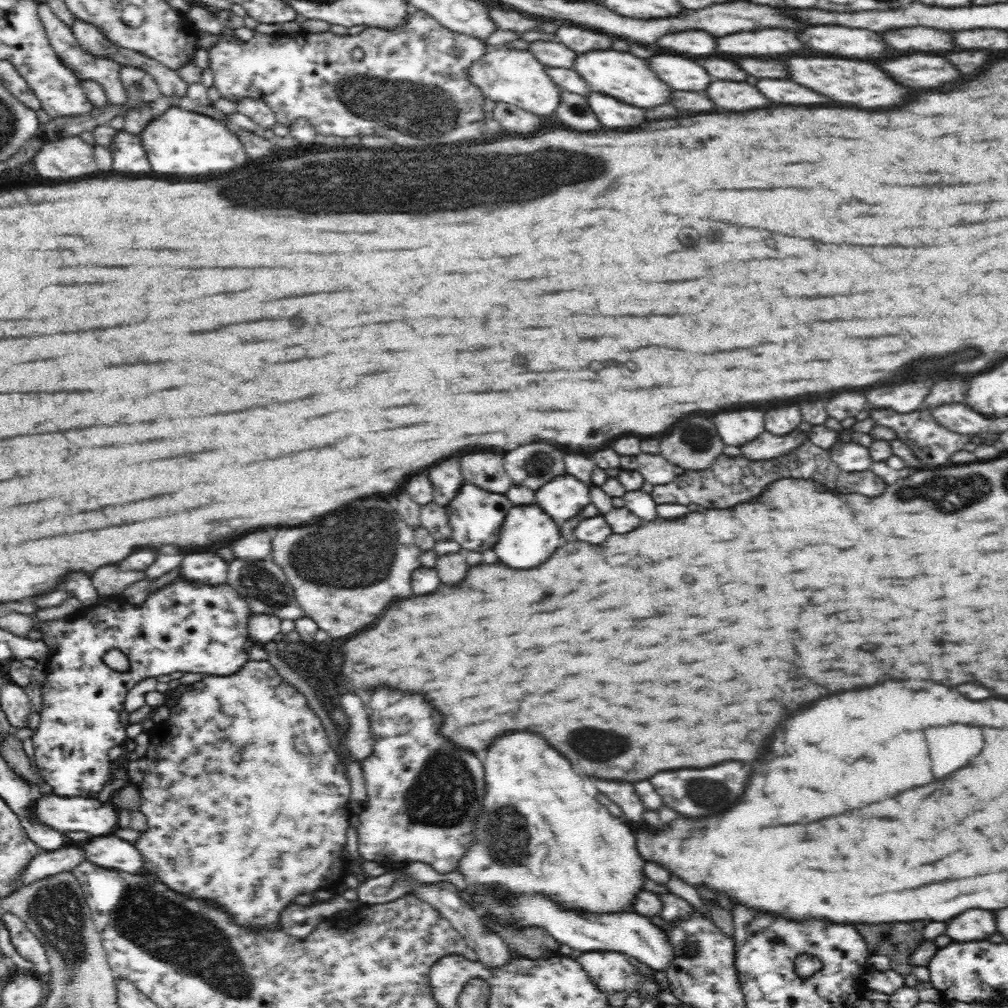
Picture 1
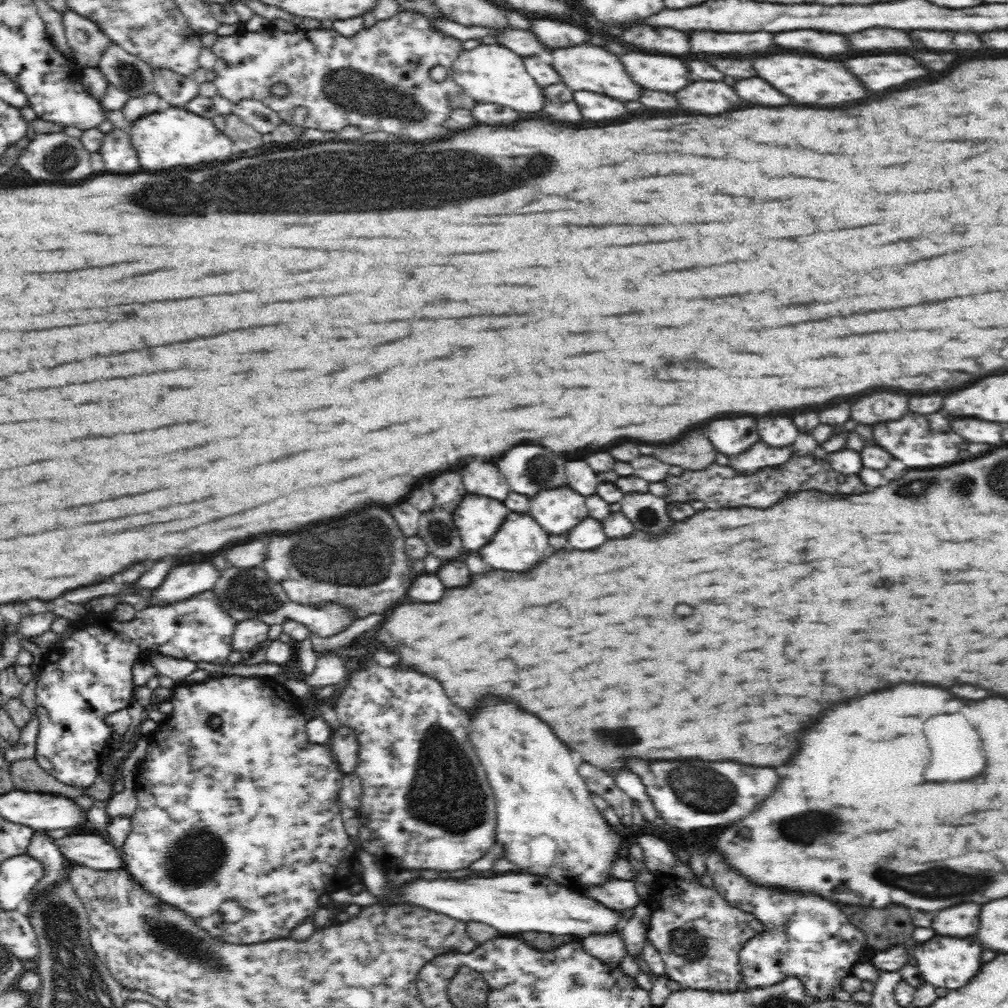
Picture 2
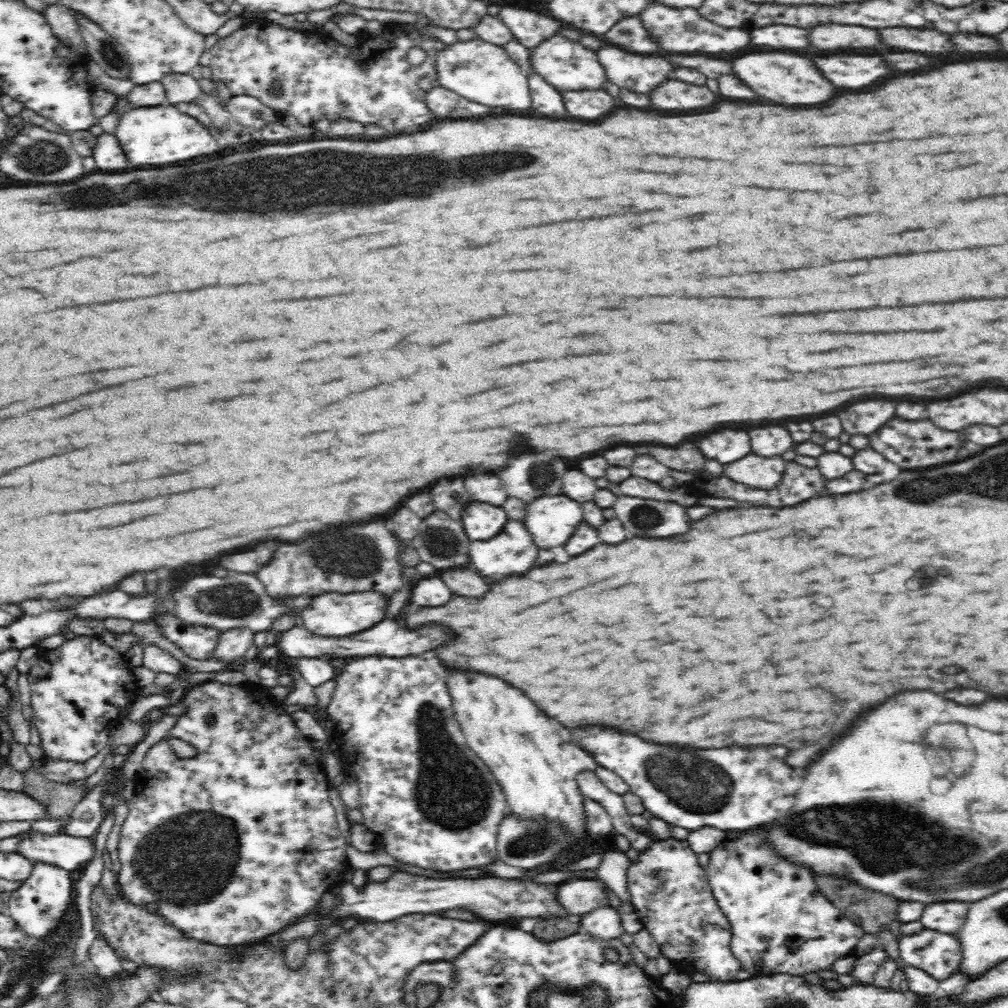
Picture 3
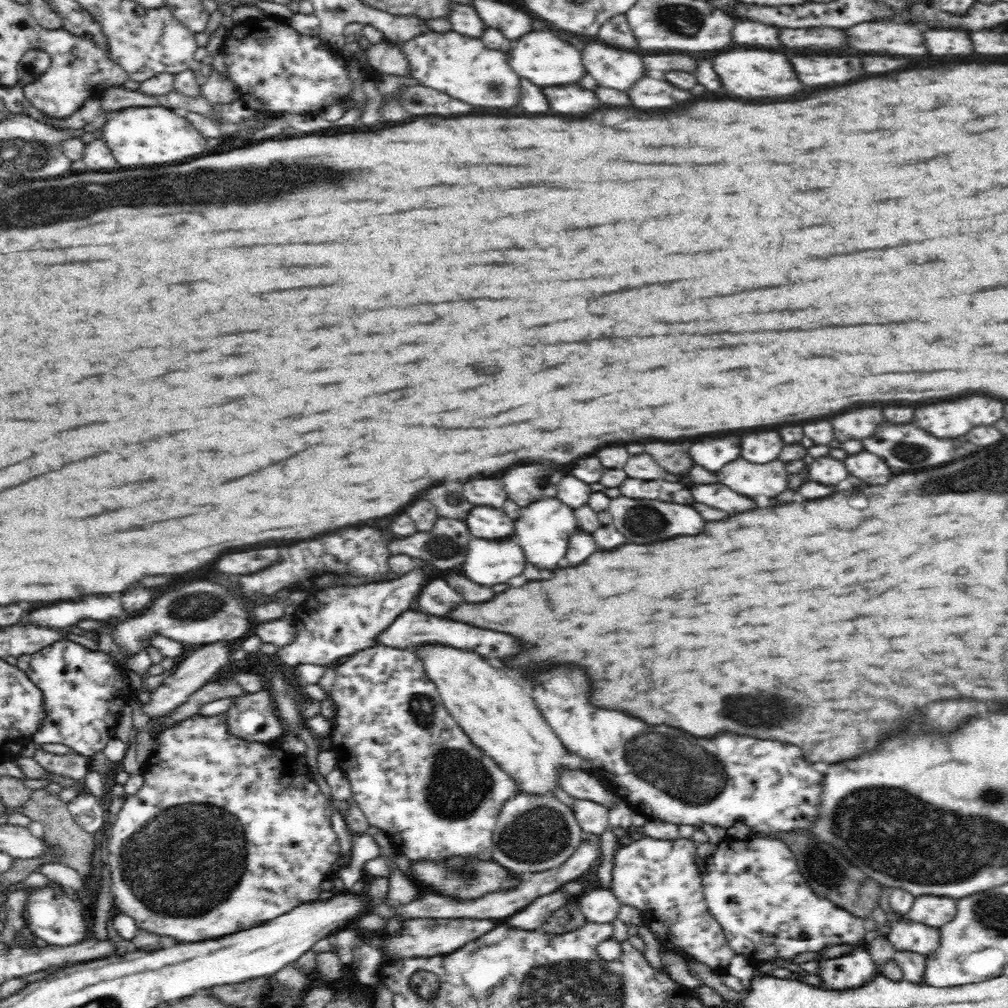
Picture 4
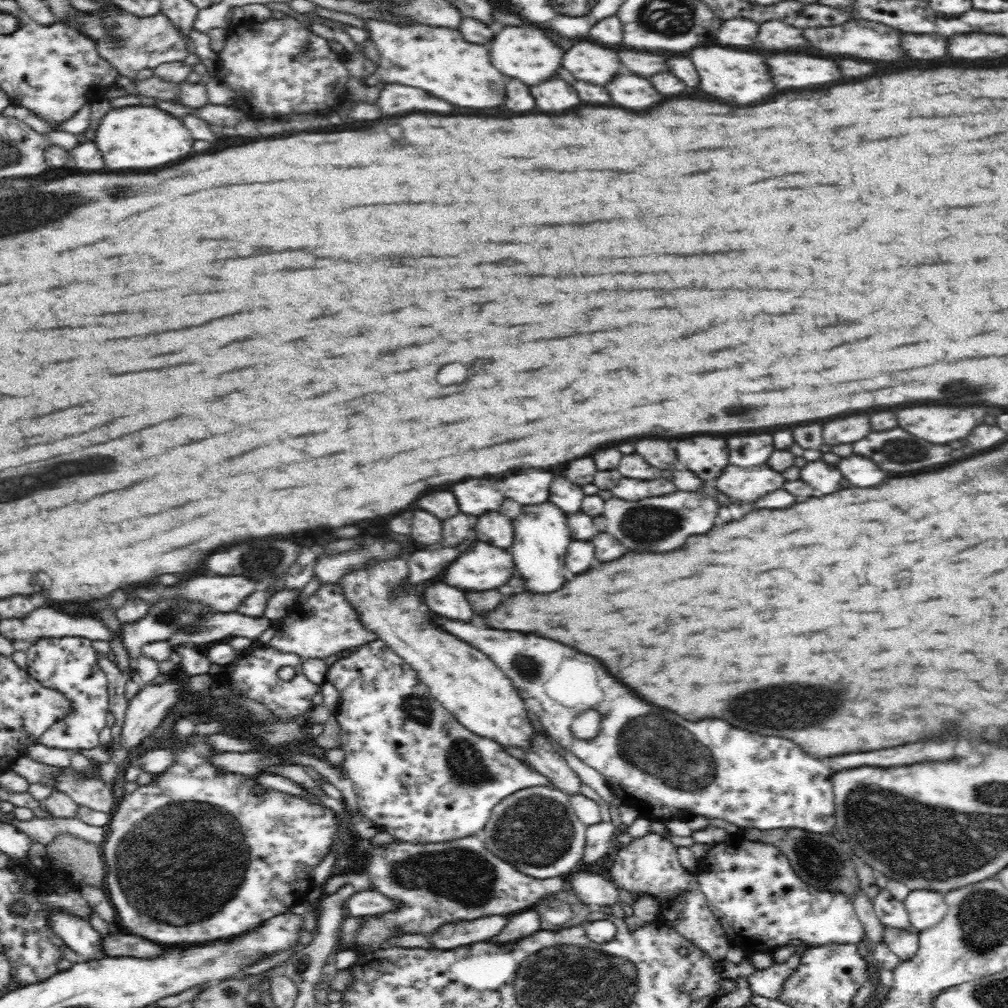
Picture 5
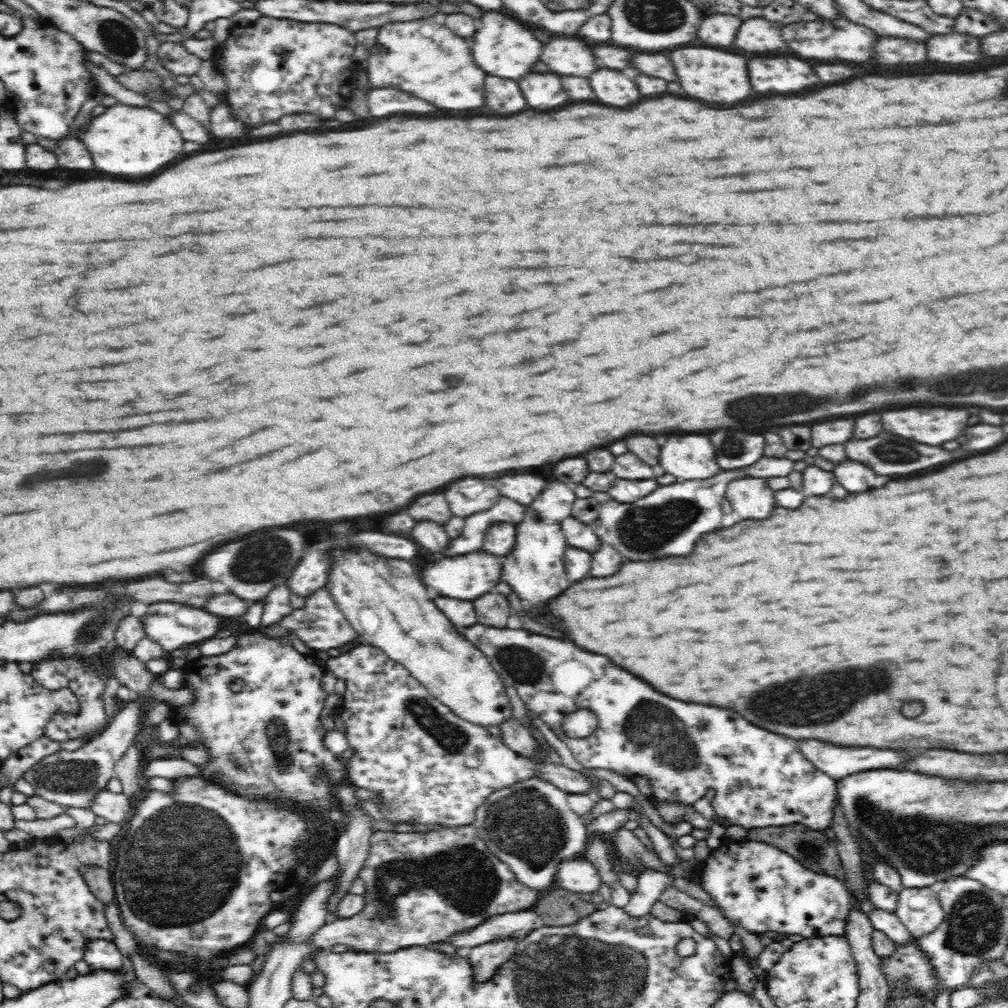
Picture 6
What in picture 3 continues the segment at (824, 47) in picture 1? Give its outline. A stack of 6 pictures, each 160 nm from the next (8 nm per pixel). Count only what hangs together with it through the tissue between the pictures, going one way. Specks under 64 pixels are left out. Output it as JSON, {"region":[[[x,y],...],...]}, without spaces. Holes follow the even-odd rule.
{"region":[[[770,24],[762,28],[748,30],[750,44],[754,46],[768,46],[774,50],[804,50],[806,44],[806,30],[786,24]]]}

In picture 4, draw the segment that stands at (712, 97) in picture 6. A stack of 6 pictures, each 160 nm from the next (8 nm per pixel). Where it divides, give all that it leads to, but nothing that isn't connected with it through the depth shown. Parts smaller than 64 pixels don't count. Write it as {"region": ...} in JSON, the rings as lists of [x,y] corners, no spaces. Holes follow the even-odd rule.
{"region":[[[728,50],[718,52],[710,58],[712,70],[720,80],[720,88],[730,98],[740,100],[758,100],[758,98],[784,98],[794,96],[802,90],[802,86],[792,78],[792,70],[788,70],[788,60],[784,54],[764,52],[764,50]]]}

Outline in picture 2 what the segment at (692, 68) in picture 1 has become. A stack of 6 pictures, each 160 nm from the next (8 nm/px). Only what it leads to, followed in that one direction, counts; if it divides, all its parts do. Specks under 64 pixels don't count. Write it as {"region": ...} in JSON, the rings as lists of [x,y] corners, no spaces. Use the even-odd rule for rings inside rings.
{"region":[[[626,52],[626,54],[618,54],[618,62],[624,64],[624,70],[632,76],[632,82],[638,84],[640,88],[672,92],[672,90],[680,90],[684,82],[690,82],[684,62],[674,56]]]}

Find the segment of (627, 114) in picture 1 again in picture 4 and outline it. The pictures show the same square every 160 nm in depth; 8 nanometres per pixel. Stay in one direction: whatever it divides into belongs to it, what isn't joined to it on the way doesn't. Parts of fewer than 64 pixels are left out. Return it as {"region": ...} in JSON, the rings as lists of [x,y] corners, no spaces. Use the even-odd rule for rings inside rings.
{"region":[[[576,84],[548,86],[548,88],[542,88],[542,94],[550,110],[558,114],[582,114],[598,106],[598,100],[594,98],[594,94]]]}

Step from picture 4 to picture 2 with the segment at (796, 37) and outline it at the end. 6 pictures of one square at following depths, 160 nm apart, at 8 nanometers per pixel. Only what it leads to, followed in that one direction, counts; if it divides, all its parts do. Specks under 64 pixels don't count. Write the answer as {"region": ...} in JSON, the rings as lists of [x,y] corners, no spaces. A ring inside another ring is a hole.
{"region":[[[862,30],[846,36],[850,48],[856,50],[890,50],[912,46],[902,30]]]}

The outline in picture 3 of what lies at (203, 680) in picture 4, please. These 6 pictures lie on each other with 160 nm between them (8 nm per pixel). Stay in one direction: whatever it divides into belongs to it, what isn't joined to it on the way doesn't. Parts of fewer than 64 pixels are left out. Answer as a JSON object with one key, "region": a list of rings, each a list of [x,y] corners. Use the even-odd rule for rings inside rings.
{"region":[[[234,628],[221,633],[217,638],[208,660],[222,660],[229,662],[244,657],[244,653],[252,646],[254,632],[246,628]]]}

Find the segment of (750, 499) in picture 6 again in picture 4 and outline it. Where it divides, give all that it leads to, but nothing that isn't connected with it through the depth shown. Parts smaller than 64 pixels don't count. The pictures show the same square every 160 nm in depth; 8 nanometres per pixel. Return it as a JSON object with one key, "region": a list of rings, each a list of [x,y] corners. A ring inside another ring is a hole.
{"region":[[[743,458],[725,464],[716,472],[720,484],[744,496],[778,496],[784,488],[788,488],[788,472],[778,459],[764,466],[752,466],[750,462],[742,462]]]}

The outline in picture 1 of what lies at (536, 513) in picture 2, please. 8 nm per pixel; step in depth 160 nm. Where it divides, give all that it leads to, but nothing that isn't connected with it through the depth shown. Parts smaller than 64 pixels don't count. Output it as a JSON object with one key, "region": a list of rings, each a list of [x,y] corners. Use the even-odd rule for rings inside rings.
{"region":[[[572,476],[554,478],[550,484],[535,492],[535,504],[546,516],[550,516],[550,520],[560,524],[576,518],[582,506],[590,504],[588,492],[590,490]]]}

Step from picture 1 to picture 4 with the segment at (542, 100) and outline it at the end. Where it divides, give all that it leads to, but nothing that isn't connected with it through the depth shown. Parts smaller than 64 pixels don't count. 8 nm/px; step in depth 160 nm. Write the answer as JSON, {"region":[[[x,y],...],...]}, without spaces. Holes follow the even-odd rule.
{"region":[[[450,29],[446,32],[422,31],[412,38],[396,42],[384,38],[384,42],[393,45],[404,55],[404,59],[408,63],[407,76],[422,86],[440,90],[456,100],[462,100],[464,104],[478,106],[478,108],[512,108],[512,106],[516,106],[516,94],[520,92],[516,74],[512,74],[512,70],[508,70],[508,64],[504,62],[502,51],[489,49],[478,37],[469,37]]]}

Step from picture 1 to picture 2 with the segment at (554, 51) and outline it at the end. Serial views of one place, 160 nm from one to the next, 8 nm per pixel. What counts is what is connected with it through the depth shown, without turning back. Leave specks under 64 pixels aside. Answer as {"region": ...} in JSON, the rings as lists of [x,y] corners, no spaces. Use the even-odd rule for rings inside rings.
{"region":[[[510,24],[498,30],[496,36],[494,36],[494,40],[500,46],[508,48],[520,56],[538,56],[544,50],[548,52],[551,50],[547,46],[537,42],[535,36],[530,31],[514,28]]]}

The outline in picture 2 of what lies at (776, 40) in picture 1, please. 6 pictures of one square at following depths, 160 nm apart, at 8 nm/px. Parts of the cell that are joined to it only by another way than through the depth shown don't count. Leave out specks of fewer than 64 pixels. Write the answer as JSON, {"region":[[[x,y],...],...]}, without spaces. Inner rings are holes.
{"region":[[[690,30],[686,32],[692,54],[750,54],[766,52],[774,44],[768,32],[712,32],[712,30]]]}

